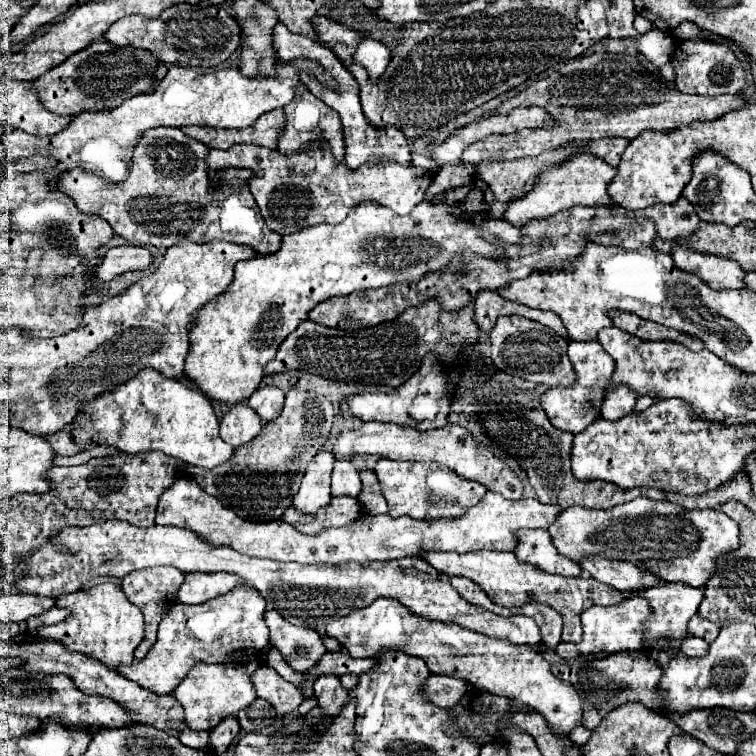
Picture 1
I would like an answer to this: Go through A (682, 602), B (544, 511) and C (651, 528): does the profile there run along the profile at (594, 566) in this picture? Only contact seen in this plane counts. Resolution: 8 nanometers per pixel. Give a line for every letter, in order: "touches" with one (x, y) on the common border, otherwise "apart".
A: touches (651, 587)
B: apart
C: touches (626, 562)

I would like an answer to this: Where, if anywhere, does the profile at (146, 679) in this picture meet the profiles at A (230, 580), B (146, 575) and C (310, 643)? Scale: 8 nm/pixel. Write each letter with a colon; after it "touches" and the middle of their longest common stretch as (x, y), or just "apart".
A: touches (213, 597)
B: touches (157, 633)
C: touches (267, 626)

